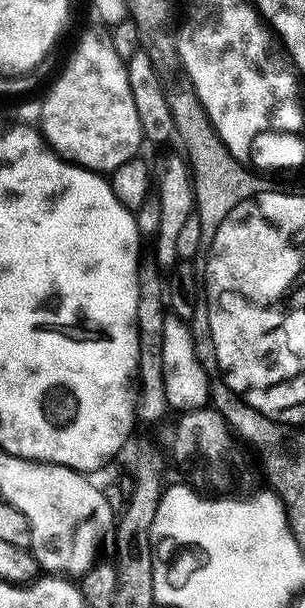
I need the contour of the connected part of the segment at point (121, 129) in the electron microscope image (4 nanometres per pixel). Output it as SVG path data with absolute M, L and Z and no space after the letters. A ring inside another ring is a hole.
M91 30L63 68L39 114L38 125L47 145L60 158L87 170L110 172L121 168L140 153L139 145L145 142L141 120L137 120L137 104L133 104L133 88L129 88L126 61L117 56L106 33Z

